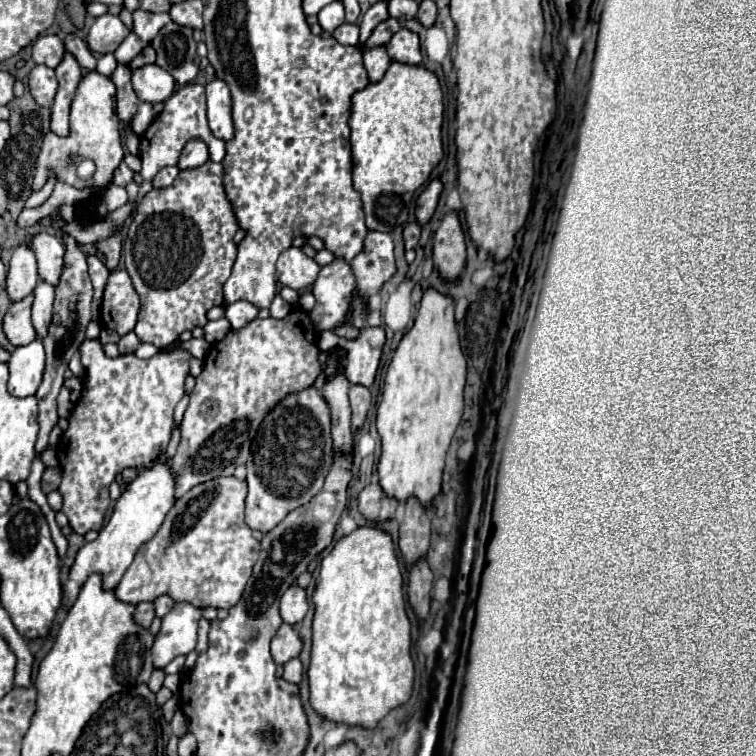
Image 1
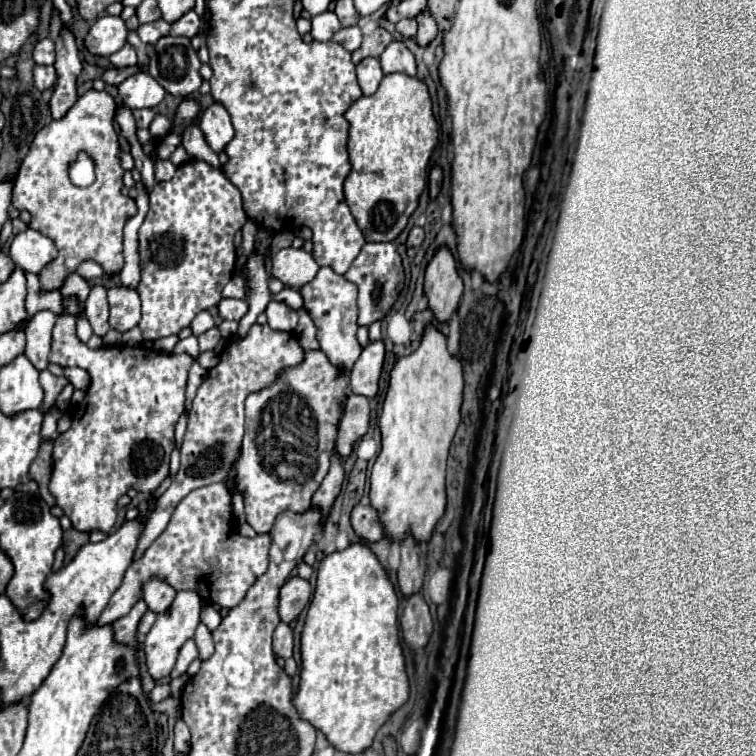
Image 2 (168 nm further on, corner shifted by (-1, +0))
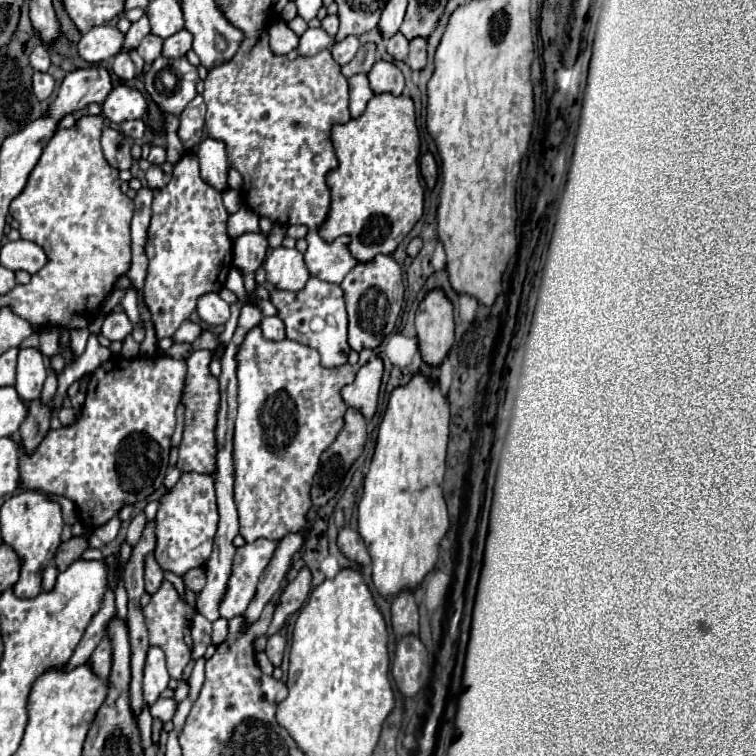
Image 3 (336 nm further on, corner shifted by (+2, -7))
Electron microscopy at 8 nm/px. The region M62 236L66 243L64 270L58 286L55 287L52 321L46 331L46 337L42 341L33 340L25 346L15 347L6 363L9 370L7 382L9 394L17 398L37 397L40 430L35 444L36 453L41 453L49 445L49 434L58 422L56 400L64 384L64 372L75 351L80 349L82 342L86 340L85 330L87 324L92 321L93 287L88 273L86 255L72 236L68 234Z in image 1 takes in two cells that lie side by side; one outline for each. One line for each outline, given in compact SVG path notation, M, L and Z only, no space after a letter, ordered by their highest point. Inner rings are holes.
M68 234L62 236L66 243L64 270L61 273L58 286L55 287L52 321L50 321L50 326L46 331L46 337L42 340L46 357L45 371L37 393L34 395L37 397L38 402L38 423L40 427L35 444L36 453L41 453L49 445L49 434L58 422L56 400L64 384L64 372L67 370L69 361L75 351L80 349L82 342L86 340L85 330L87 324L92 321L93 287L88 273L86 255L72 236L68 236Z
M40 340L15 347L6 363L9 370L7 385L11 396L25 398L37 393L45 371L45 358L45 349Z

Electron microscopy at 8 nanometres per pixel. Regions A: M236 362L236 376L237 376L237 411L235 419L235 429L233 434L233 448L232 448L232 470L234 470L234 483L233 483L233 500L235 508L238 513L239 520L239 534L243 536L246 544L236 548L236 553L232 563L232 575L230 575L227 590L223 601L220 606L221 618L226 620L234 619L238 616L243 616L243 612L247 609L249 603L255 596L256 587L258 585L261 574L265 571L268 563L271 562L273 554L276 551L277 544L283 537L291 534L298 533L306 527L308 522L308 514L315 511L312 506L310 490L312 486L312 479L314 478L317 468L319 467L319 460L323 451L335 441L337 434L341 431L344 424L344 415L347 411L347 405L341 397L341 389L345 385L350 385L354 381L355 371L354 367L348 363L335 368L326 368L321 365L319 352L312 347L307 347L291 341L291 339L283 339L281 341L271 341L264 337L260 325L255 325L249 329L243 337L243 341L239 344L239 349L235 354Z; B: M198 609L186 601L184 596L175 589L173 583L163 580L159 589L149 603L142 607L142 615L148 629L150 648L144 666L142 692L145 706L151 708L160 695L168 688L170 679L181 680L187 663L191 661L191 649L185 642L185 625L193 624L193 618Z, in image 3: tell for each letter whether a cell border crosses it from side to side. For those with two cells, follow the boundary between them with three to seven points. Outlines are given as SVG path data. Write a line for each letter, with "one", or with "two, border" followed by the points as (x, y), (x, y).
A: two, border (277, 542), (263, 538), (246, 544)
B: two, border (150, 646), (157, 646), (162, 651), (166, 670), (172, 677)

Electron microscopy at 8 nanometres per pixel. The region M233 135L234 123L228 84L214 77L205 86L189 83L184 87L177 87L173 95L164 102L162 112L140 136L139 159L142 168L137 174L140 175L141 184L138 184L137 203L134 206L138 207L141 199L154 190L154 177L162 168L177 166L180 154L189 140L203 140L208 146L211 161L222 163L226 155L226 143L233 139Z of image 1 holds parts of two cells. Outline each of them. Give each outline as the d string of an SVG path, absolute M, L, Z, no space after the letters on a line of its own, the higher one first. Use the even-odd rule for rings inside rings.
M214 77L204 86L206 91L206 113L209 130L215 138L233 139L234 123L232 119L231 96L228 84Z
M189 83L184 87L177 87L173 91L173 95L164 102L162 112L157 115L146 132L140 136L139 159L142 168L137 174L140 175L141 184L138 184L139 191L135 207L139 206L141 199L148 192L154 190L154 177L162 168L177 166L180 154L189 140L194 138L203 140L208 146L211 161L222 163L226 155L226 143L224 140L215 138L209 130L206 110L205 87L198 83Z

